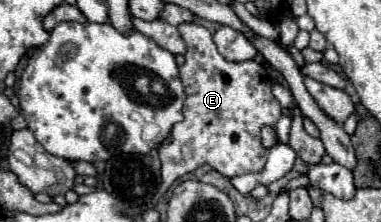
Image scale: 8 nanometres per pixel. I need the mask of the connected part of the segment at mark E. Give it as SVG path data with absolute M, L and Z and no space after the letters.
M182 23L178 25L178 31L186 43L186 63L180 67L180 77L186 89L186 101L184 101L184 121L174 125L172 129L172 141L162 143L158 147L160 161L162 161L162 183L160 183L160 197L166 193L166 189L182 175L196 171L200 165L208 163L212 169L226 177L236 177L244 173L260 171L266 163L266 149L260 145L260 127L262 125L276 125L280 119L282 107L274 99L270 91L270 79L262 65L256 61L242 61L242 63L230 63L226 61L212 41L212 33L198 25L198 23Z

